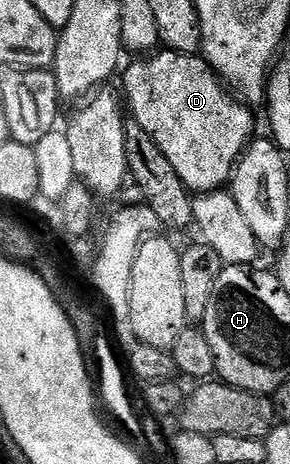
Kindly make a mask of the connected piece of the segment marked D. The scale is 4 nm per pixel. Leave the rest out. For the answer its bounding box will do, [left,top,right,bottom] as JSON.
[122,49,257,193]

